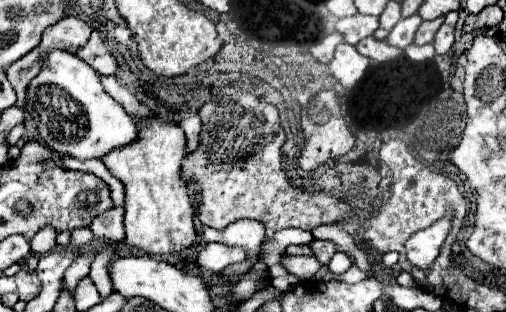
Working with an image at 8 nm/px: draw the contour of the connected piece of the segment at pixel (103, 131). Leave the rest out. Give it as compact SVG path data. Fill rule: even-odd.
M53 50L43 58L41 72L27 86L25 110L33 116L41 140L51 150L79 160L101 158L137 136L133 118L103 90L95 70L65 50Z

